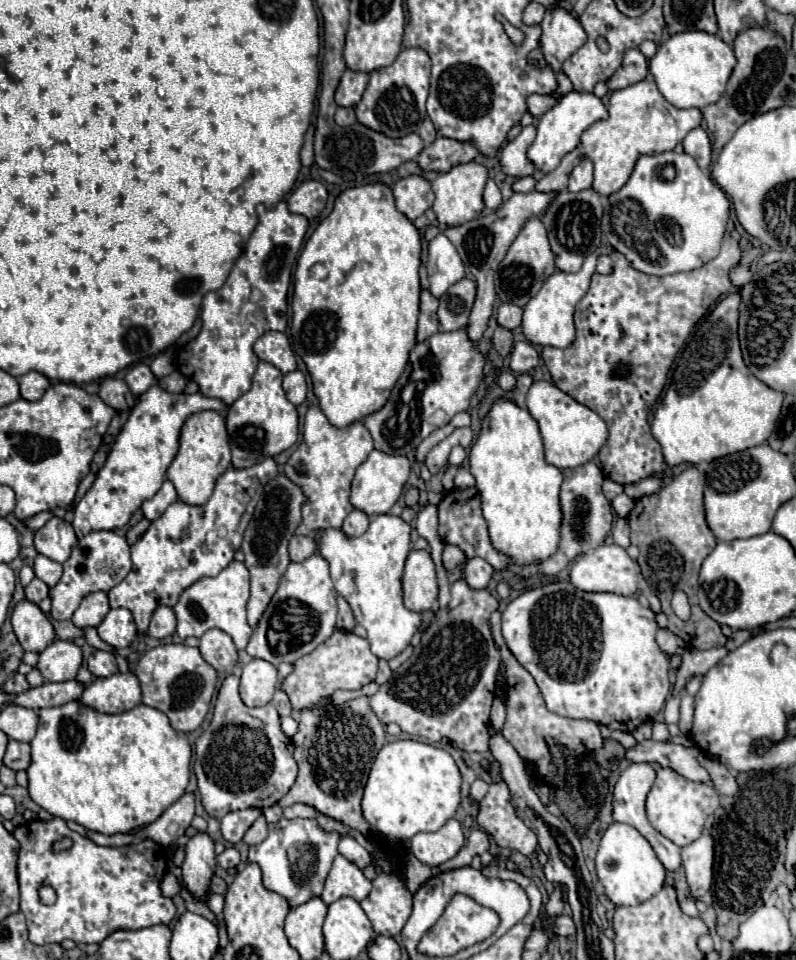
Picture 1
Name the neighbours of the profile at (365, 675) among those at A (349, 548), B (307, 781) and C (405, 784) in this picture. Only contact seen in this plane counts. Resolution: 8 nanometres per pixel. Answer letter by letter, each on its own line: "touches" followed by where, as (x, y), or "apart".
A: touches (371, 649)
B: touches (313, 706)
C: apart

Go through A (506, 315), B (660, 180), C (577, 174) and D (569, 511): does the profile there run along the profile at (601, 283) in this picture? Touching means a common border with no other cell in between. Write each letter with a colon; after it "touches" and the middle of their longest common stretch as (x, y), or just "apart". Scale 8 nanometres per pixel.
A: apart
B: touches (668, 274)
C: apart
D: touches (601, 469)

